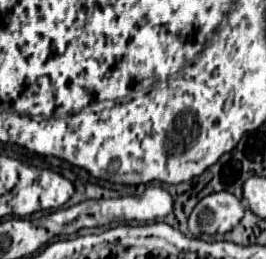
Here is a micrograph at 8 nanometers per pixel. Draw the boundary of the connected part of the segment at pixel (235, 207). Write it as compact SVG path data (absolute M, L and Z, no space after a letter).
M215 192L205 196L189 216L193 236L225 234L243 218L243 204L231 192Z

